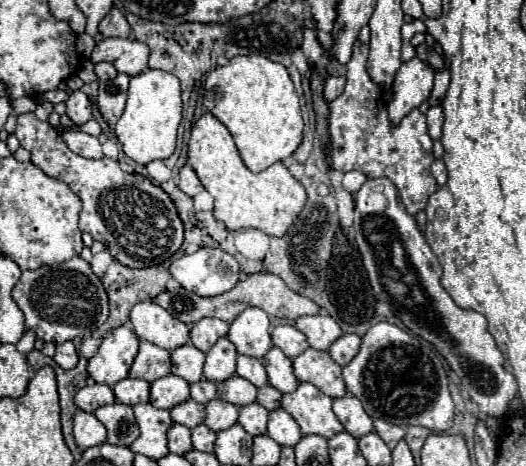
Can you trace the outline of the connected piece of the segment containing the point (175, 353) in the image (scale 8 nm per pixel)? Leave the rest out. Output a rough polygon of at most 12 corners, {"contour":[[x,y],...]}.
{"contour":[[192,344],[172,350],[172,374],[202,380],[204,352]]}

